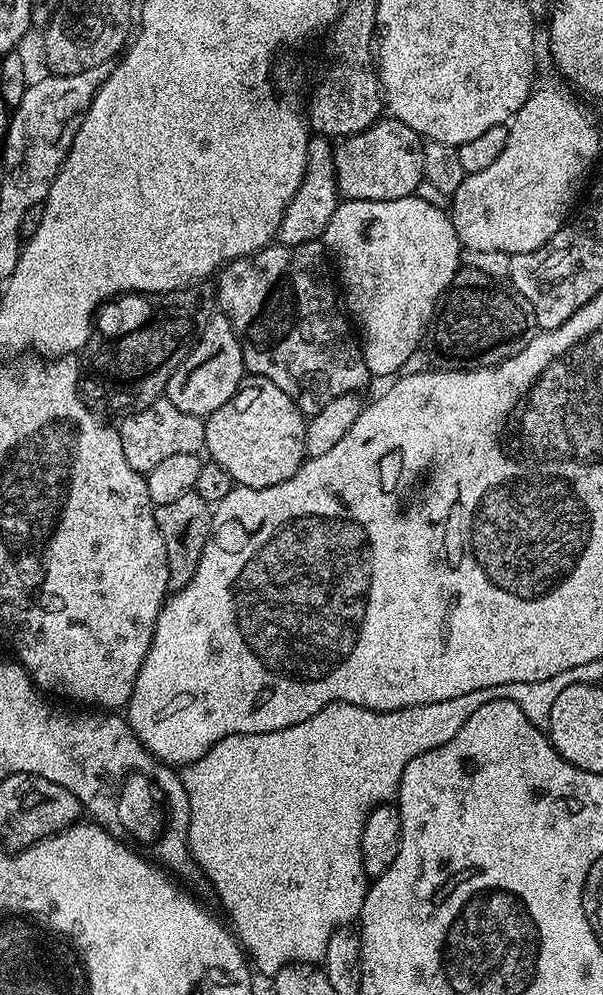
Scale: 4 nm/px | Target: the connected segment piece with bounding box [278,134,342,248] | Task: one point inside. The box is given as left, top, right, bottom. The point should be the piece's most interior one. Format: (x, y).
(307, 215)

